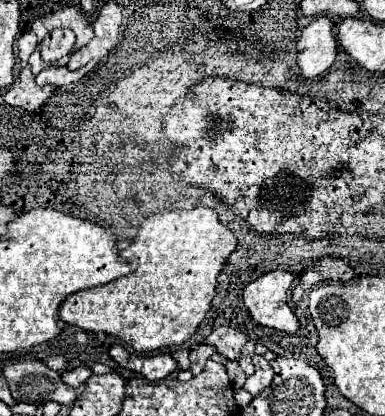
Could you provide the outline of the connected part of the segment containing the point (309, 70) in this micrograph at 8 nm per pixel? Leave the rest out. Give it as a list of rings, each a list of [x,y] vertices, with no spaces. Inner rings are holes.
[[[326,16],[314,18],[304,30],[296,44],[296,64],[302,68],[304,78],[316,78],[334,64],[336,40],[332,36],[332,24]]]

